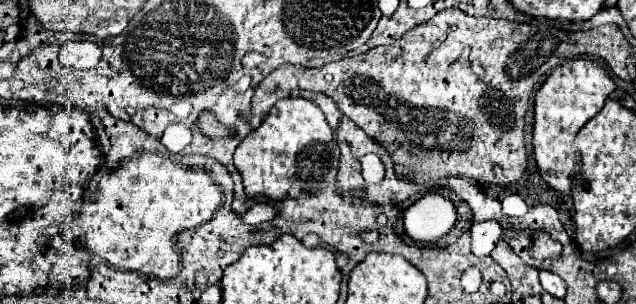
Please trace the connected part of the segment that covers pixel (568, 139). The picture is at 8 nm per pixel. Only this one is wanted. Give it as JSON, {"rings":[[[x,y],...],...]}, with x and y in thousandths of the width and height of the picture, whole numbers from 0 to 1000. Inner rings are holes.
{"rings":[[[895,194],[869,227],[860,266],[841,313],[841,418],[838,418],[838,503],[851,582],[879,635],[892,641],[898,602],[914,556],[910,490],[904,477],[907,431],[939,378],[954,319],[967,299],[967,273],[951,220],[929,194]]]}

